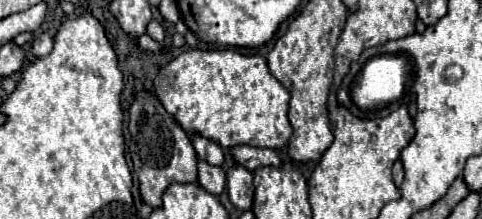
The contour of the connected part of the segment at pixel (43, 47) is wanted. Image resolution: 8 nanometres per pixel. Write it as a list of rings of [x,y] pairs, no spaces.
[[[39,33],[39,35],[33,37],[33,41],[31,41],[31,53],[33,53],[35,57],[47,55],[47,53],[51,53],[51,49],[53,49],[53,39],[51,39],[51,35]]]

